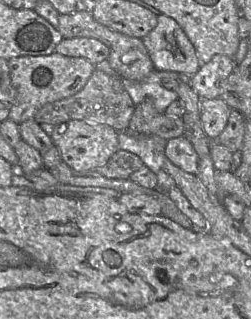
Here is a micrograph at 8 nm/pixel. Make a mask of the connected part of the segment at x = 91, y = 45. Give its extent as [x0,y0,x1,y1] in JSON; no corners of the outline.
[55,37,110,65]

